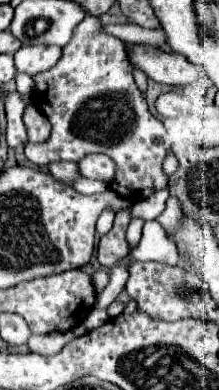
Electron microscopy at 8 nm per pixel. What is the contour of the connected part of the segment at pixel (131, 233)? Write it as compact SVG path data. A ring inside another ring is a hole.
M130 220L130 226L128 226L128 232L126 232L126 240L130 244L130 250L136 248L136 244L140 242L140 236L142 236L142 220Z

